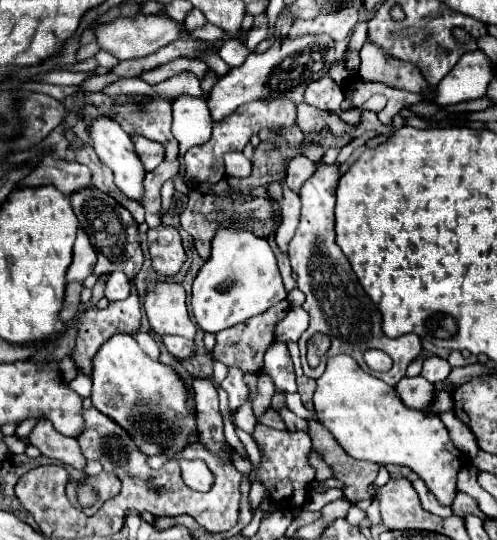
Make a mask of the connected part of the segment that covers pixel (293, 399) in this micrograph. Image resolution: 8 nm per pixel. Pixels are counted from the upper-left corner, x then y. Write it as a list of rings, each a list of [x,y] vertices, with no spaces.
[[[284,393],[284,395],[286,395],[286,407],[288,407],[292,413],[296,413],[296,415],[302,417],[302,419],[310,419],[310,417],[312,417],[312,413],[306,411],[306,407],[300,403],[300,395],[298,395],[298,393]]]

